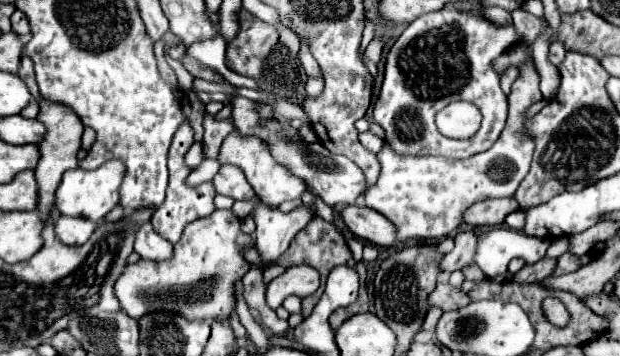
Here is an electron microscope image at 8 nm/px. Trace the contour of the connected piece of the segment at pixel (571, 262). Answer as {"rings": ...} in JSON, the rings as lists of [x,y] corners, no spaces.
{"rings":[[[587,253],[583,257],[575,257],[575,255],[561,255],[561,259],[557,259],[557,267],[553,271],[553,276],[560,276],[562,274],[577,271],[583,265],[589,265],[595,259],[595,253]]]}

